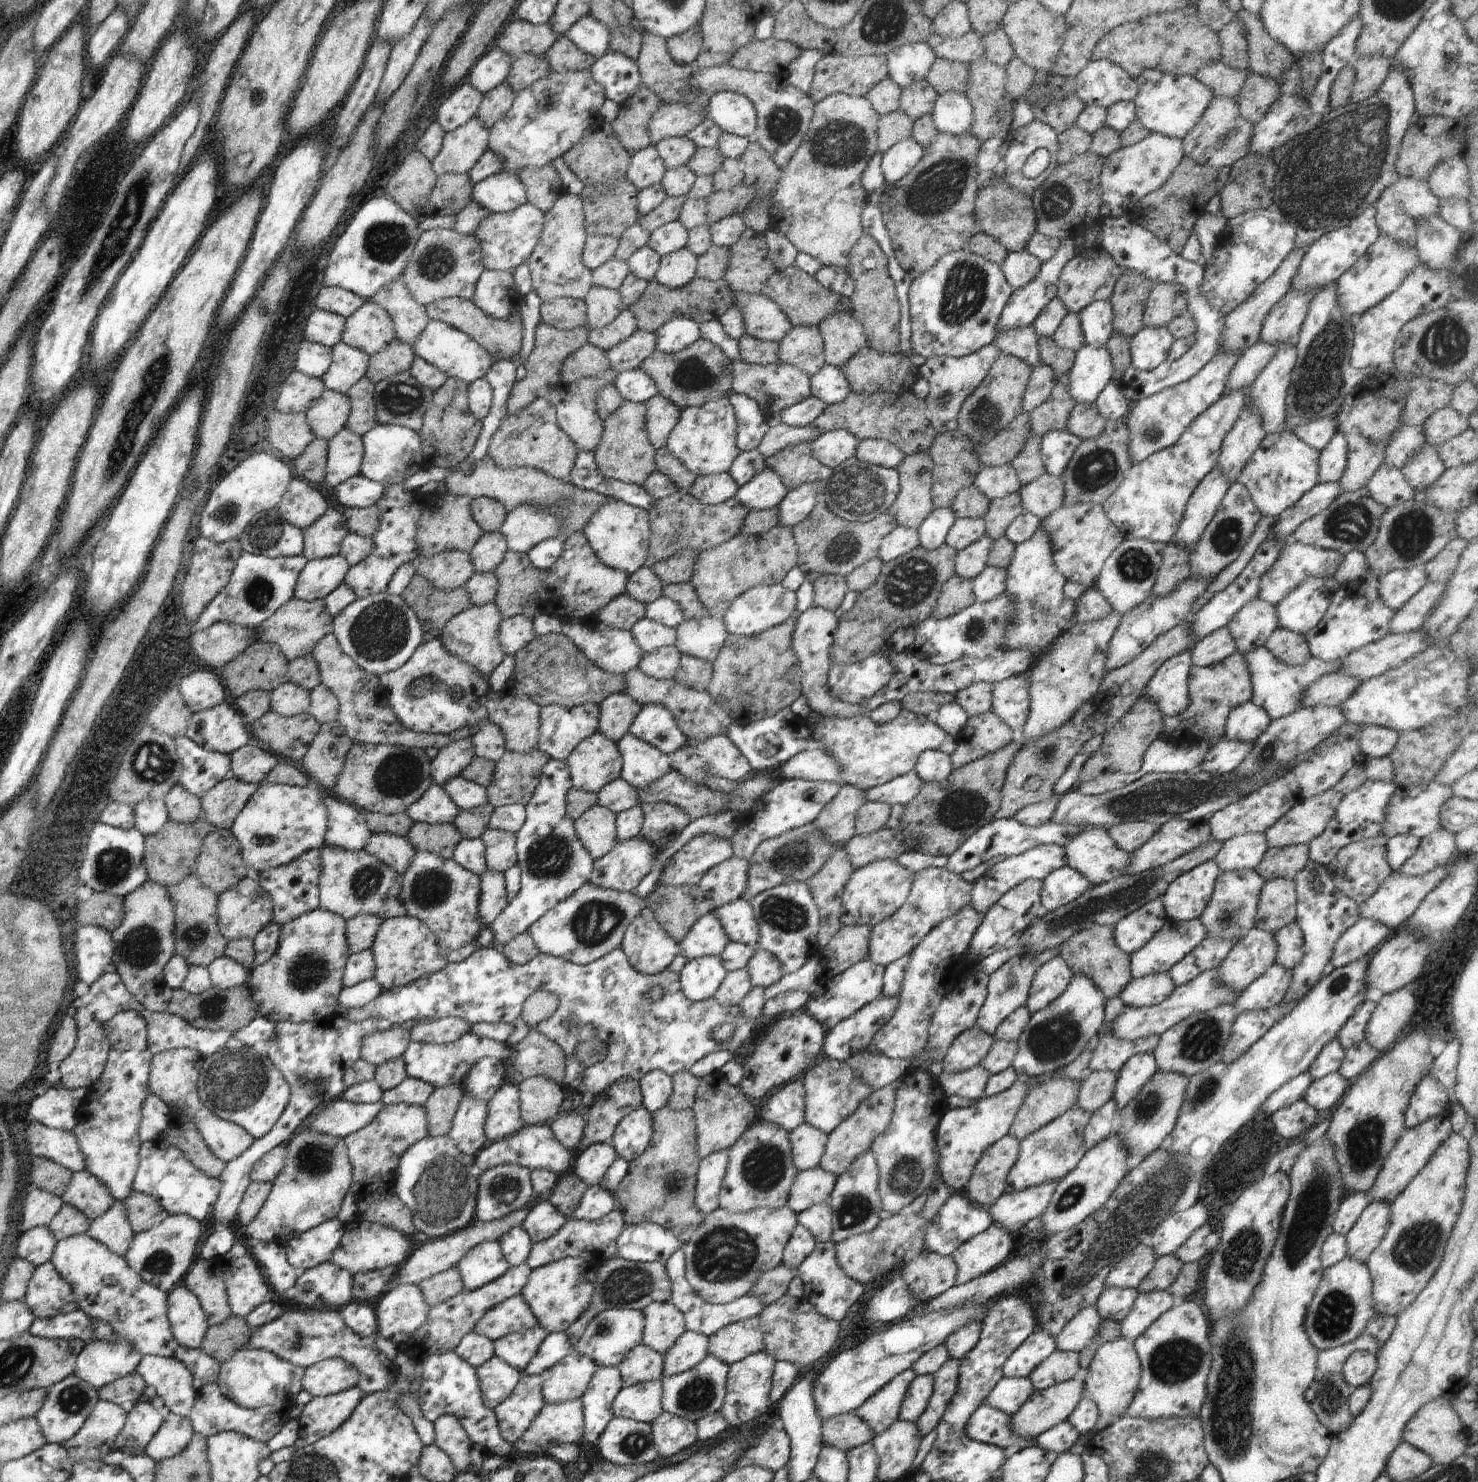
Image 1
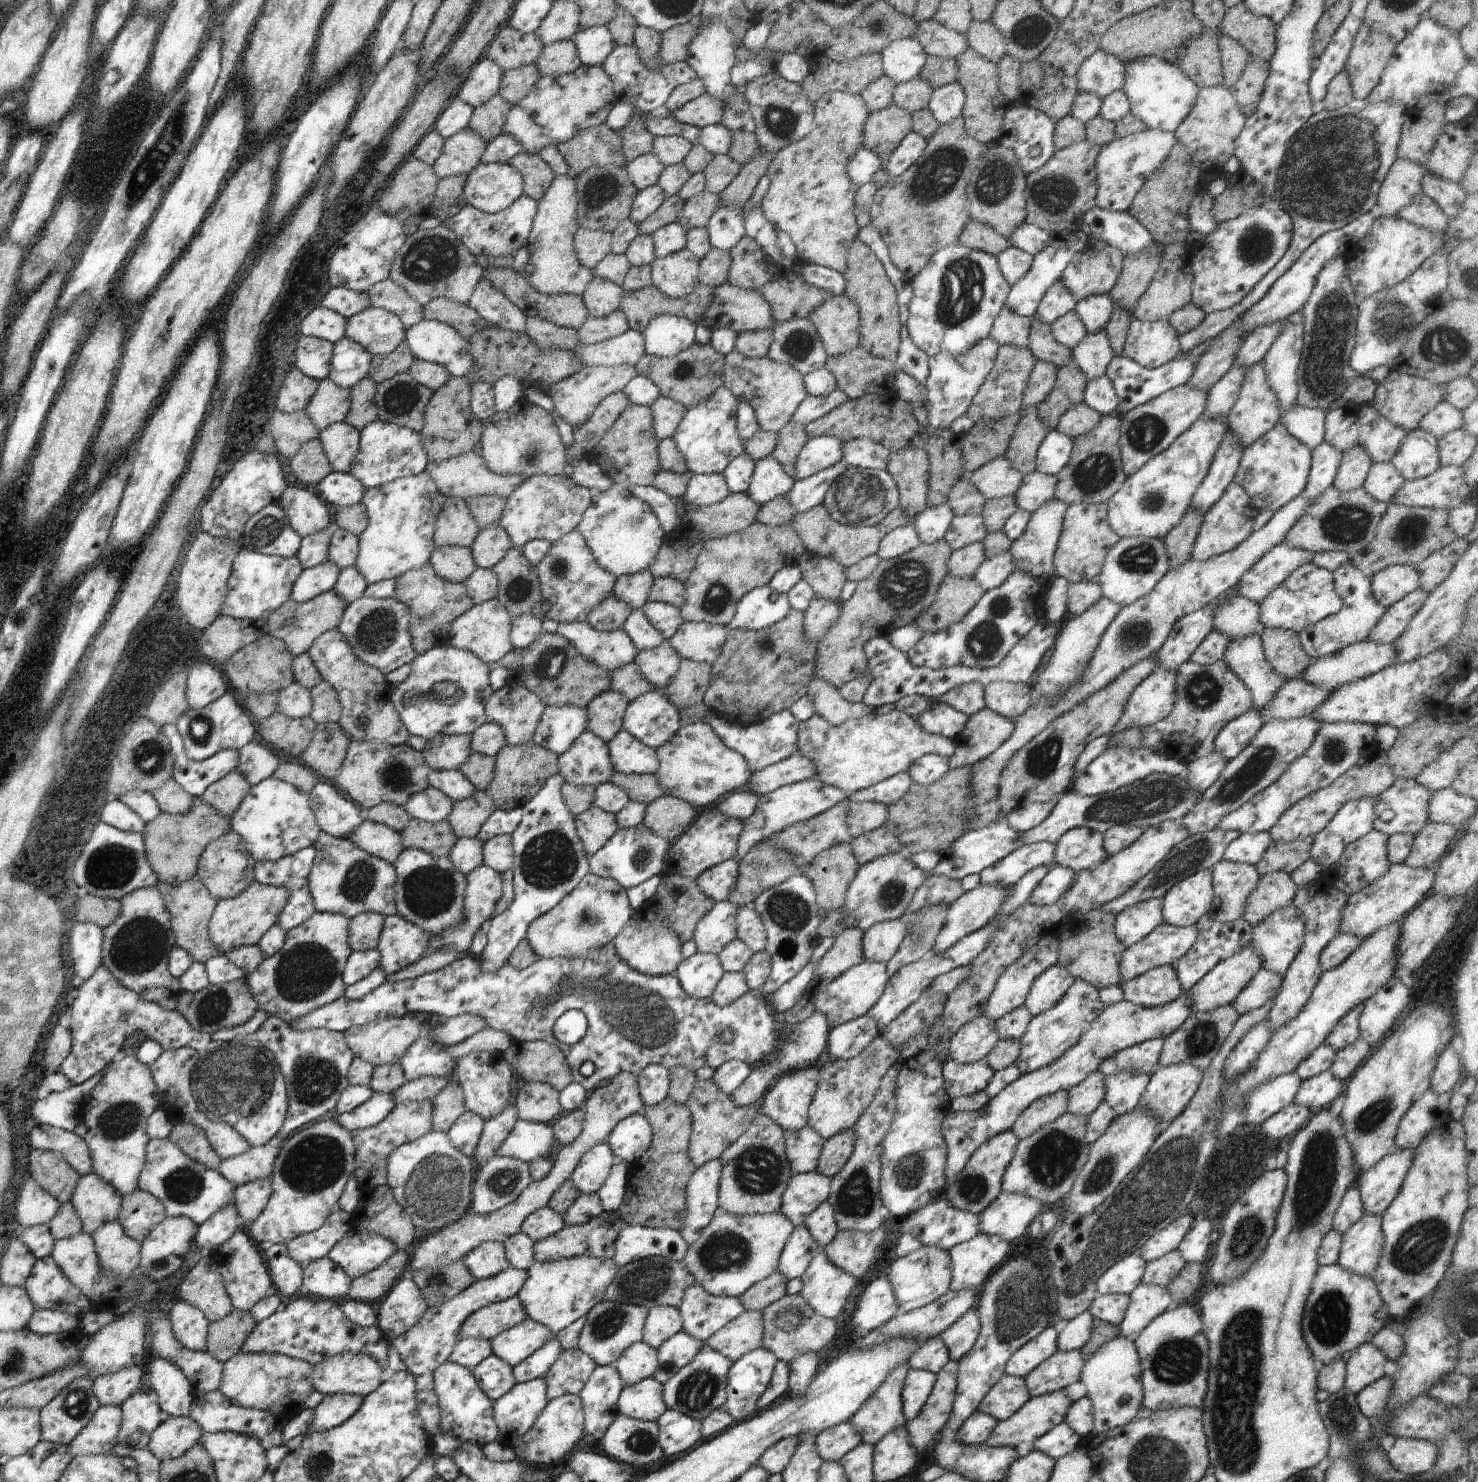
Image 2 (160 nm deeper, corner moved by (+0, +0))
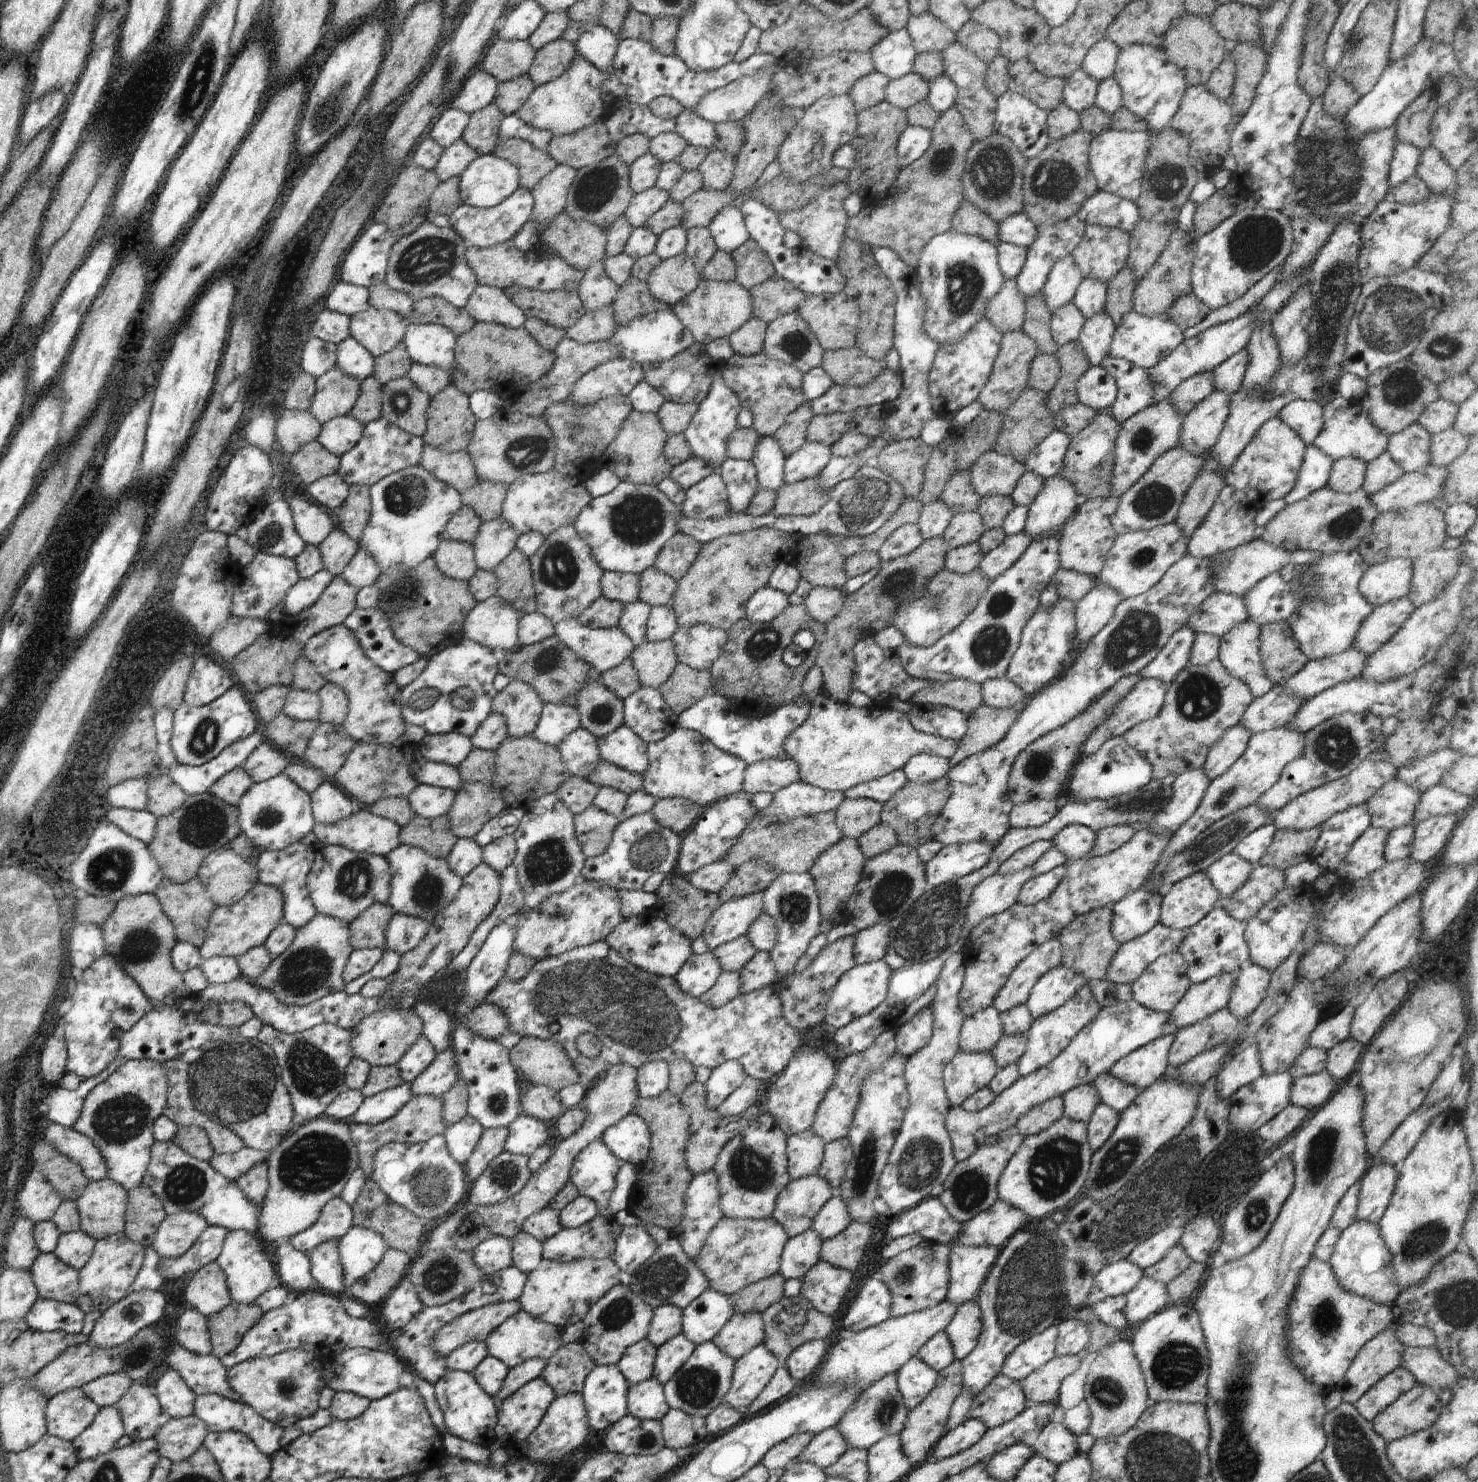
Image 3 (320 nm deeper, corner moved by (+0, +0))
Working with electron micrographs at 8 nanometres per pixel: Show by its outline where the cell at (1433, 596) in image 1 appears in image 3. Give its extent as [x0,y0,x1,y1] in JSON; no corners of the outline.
[1352,597,1415,656]

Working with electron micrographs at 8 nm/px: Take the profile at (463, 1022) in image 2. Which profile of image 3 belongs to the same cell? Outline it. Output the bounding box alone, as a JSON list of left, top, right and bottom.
[460,1003,510,1040]

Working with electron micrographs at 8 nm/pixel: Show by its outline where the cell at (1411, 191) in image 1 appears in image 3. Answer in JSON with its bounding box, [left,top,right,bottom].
[1388,140,1421,198]

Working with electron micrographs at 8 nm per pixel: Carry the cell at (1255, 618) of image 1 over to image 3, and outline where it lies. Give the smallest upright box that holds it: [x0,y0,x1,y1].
[1187,591,1248,637]

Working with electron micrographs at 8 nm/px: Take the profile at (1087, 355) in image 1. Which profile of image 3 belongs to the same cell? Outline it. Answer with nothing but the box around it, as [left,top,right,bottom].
[1077,310,1116,366]

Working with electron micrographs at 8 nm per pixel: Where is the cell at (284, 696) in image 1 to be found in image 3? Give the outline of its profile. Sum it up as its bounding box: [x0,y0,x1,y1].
[283,686,321,721]

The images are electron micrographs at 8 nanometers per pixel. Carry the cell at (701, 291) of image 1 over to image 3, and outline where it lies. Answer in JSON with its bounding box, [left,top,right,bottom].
[612,276,671,325]

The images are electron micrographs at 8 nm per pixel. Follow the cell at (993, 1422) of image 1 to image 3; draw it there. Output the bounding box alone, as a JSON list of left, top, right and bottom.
[932,1420,987,1461]

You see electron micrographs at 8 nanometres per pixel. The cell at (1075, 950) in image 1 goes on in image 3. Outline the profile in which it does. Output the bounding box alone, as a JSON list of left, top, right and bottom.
[1057,906,1120,981]

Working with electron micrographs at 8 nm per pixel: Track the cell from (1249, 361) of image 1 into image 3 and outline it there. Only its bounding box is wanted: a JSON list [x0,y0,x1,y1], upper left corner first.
[1178,390,1230,455]

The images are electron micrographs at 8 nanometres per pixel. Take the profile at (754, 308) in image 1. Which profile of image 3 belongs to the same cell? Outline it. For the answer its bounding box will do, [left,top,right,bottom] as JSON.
[671,278,752,345]

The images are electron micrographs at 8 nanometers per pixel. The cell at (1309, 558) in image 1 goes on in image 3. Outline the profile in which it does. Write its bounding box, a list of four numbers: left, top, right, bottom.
[1213,538,1291,597]

